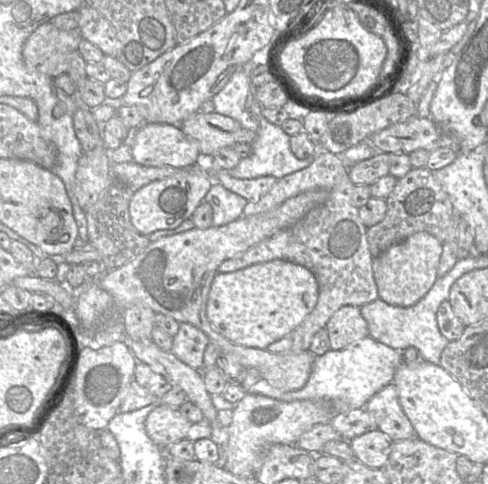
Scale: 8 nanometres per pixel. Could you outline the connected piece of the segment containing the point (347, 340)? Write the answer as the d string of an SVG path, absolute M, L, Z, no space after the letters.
M343 306L330 317L326 330L331 350L343 349L369 336L368 324L363 318L360 308Z

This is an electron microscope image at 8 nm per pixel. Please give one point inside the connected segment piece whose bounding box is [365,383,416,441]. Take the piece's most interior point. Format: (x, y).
(384, 407)

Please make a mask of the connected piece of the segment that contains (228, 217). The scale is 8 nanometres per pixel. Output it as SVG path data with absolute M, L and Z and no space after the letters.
M213 182L204 200L213 209L213 226L222 226L243 216L243 209L248 202L216 182Z

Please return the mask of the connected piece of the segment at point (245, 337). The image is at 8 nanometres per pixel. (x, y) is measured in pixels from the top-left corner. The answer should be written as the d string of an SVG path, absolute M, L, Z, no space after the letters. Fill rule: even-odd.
M288 260L257 263L234 272L217 272L208 294L206 315L216 332L229 341L251 348L266 349L297 328L318 301L318 283L306 267Z

